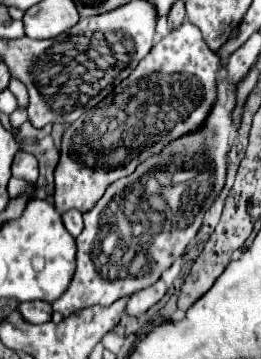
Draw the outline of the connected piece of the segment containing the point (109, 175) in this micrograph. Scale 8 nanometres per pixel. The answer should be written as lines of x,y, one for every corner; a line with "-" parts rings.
185,20
177,30
171,30
163,40
159,40
151,52
137,64
137,68
113,88
109,98
101,100
99,106
85,112
77,122
73,122
61,138
61,158
55,168
55,208
61,212
79,210
87,212
101,200
107,186
119,178
133,174
133,170
147,158
159,154
169,142
201,130
213,102
217,102
217,82
221,72
219,56
209,50
197,26

